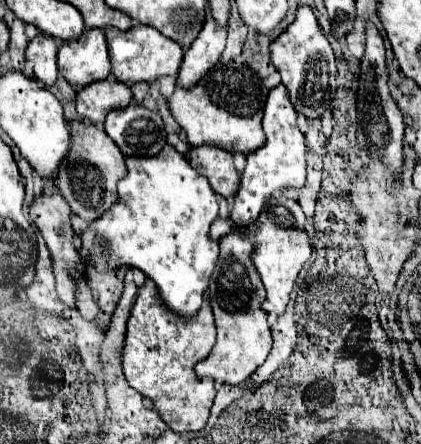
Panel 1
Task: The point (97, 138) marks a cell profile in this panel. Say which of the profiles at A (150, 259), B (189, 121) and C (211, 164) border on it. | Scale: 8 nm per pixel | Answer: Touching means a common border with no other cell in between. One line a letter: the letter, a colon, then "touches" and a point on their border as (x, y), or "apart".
A: touches (117, 192)
B: apart
C: apart

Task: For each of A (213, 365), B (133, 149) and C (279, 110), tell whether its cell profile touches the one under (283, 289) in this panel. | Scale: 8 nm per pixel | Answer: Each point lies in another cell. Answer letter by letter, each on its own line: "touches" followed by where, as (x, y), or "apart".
A: touches (258, 273)
B: apart
C: touches (262, 208)

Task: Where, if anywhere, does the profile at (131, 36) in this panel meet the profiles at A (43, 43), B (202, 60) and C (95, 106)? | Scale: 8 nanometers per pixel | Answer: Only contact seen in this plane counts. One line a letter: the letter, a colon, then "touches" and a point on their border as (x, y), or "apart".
A: apart
B: touches (179, 65)
C: touches (117, 79)

